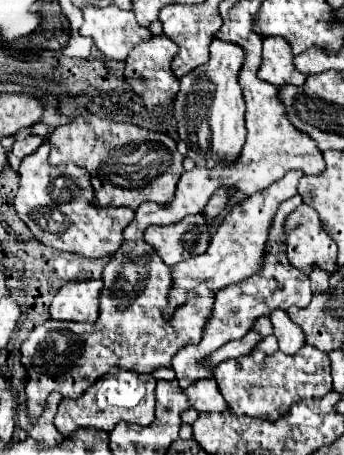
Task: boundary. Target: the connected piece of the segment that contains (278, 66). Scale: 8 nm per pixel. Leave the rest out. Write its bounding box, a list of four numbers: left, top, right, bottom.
[257,37,307,87]

